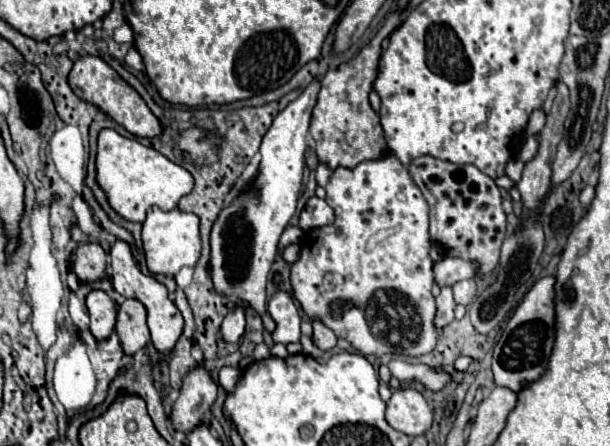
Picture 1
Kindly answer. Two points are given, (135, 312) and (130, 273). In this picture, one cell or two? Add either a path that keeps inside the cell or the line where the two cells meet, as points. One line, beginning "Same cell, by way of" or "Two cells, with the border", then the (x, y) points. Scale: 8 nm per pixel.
Two cells, with the border (126, 299), (133, 298), (134, 300), (139, 300), (144, 305), (144, 308), (146, 308), (147, 325), (151, 334), (151, 341)

